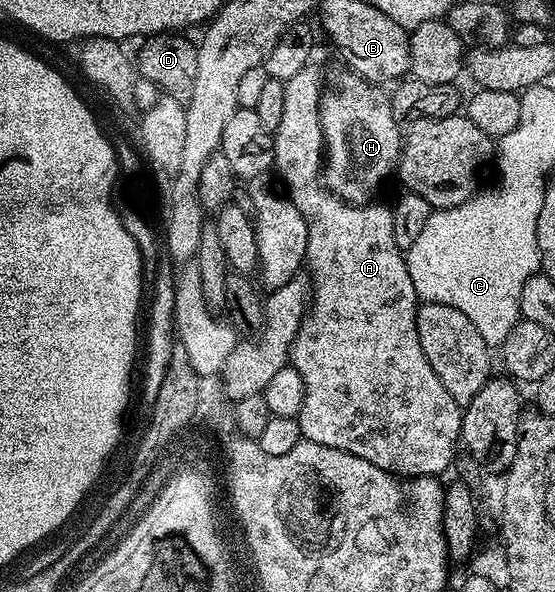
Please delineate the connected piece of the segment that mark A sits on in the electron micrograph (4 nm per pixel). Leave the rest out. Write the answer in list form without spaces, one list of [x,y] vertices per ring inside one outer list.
[[[310,65],[299,69],[290,79],[284,80],[283,89],[283,117],[279,120],[279,129],[273,132],[273,166],[276,174],[281,174],[285,182],[284,190],[288,199],[303,213],[303,221],[307,221],[307,253],[305,254],[305,267],[308,278],[311,280],[311,302],[305,312],[305,318],[301,320],[301,326],[297,328],[297,336],[293,342],[293,348],[289,351],[289,359],[303,377],[303,405],[297,414],[297,424],[301,430],[302,440],[327,445],[331,449],[343,449],[355,457],[363,457],[363,461],[371,461],[371,465],[379,465],[379,469],[389,472],[398,477],[416,477],[419,475],[444,476],[444,471],[453,463],[457,455],[457,447],[461,443],[461,416],[462,404],[447,393],[443,381],[431,369],[431,361],[427,361],[427,353],[423,353],[423,345],[419,345],[419,329],[417,328],[417,308],[419,300],[415,293],[415,285],[411,285],[411,273],[405,264],[405,251],[395,243],[395,231],[392,228],[393,207],[370,201],[364,205],[348,203],[334,195],[323,182],[323,156],[326,154],[325,138],[321,132],[321,71],[316,65]]]

